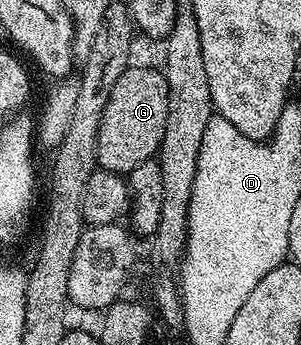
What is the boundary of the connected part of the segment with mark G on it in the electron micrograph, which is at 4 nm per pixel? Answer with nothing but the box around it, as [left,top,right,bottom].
[96,65,168,176]

